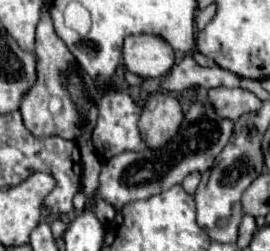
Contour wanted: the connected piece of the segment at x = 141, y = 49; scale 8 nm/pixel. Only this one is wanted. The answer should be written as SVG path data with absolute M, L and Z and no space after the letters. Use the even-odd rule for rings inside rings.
M131 35L123 43L125 67L141 77L163 77L175 61L173 49L153 35Z

